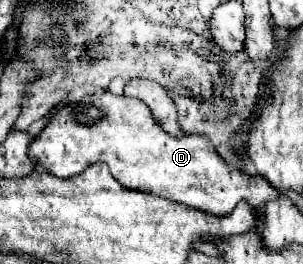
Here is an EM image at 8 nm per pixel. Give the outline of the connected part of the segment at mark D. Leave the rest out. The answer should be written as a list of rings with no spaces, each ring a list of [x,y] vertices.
[[[110,91],[86,97],[78,103],[66,103],[60,109],[56,109],[54,115],[48,119],[46,127],[30,141],[28,159],[56,177],[74,177],[92,163],[106,163],[114,179],[128,189],[138,189],[158,197],[166,197],[212,215],[228,215],[242,199],[252,203],[256,213],[260,213],[264,201],[276,199],[276,189],[268,187],[266,179],[260,179],[258,175],[248,177],[242,171],[232,171],[224,161],[220,161],[220,155],[216,155],[212,143],[206,137],[198,137],[198,135],[170,137],[152,119],[150,109],[142,101],[132,99],[128,95],[114,95]]]

